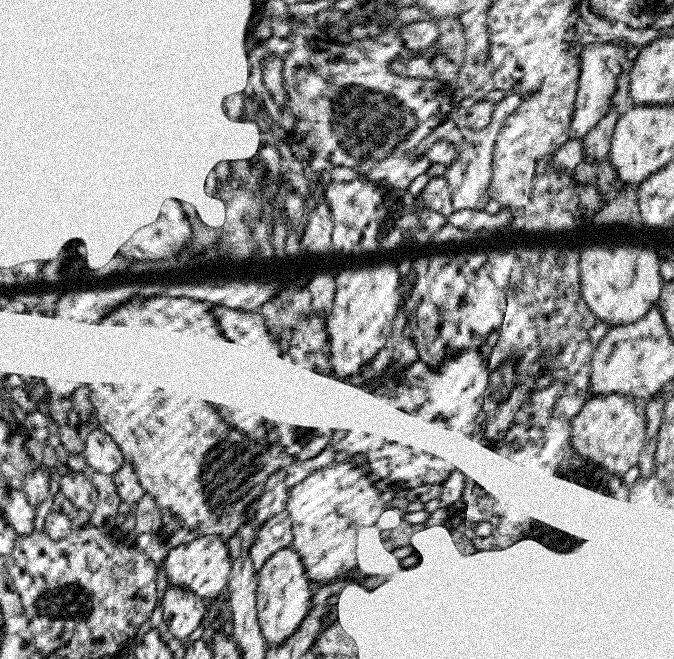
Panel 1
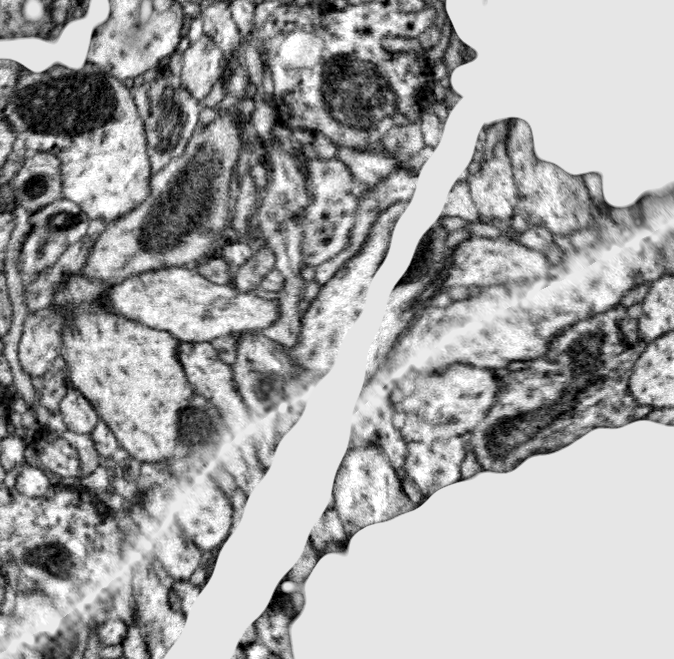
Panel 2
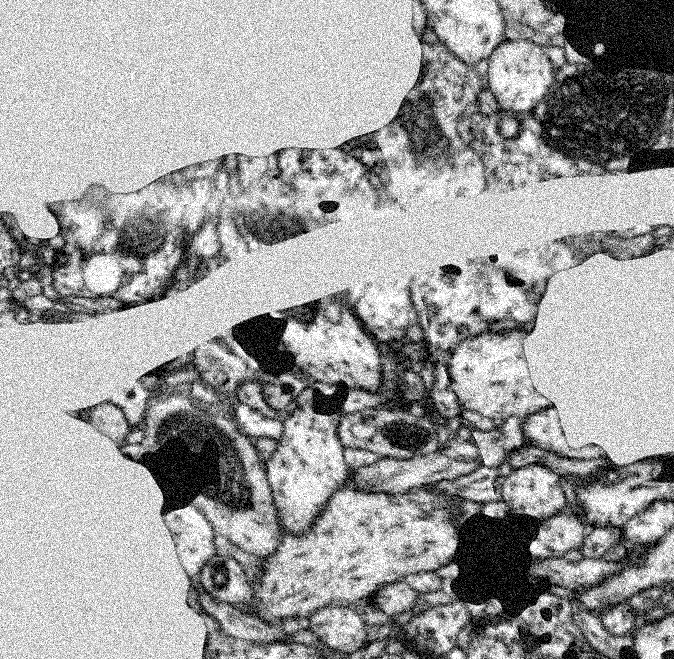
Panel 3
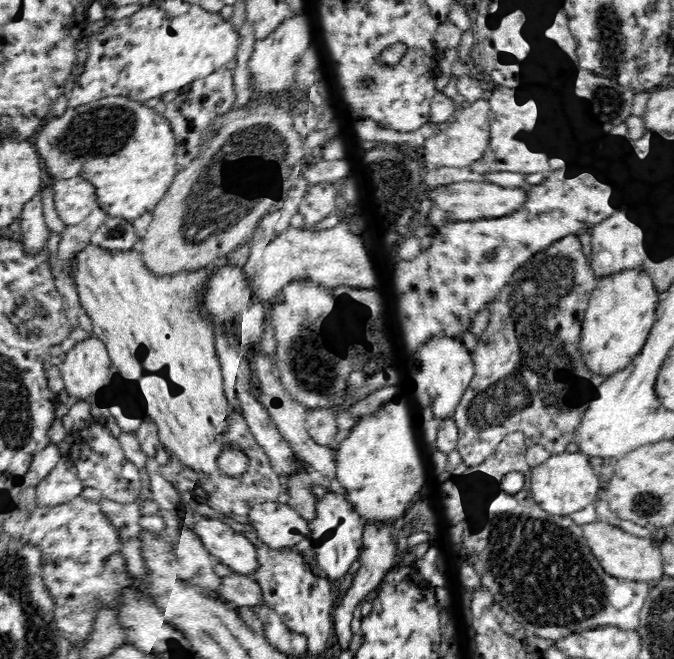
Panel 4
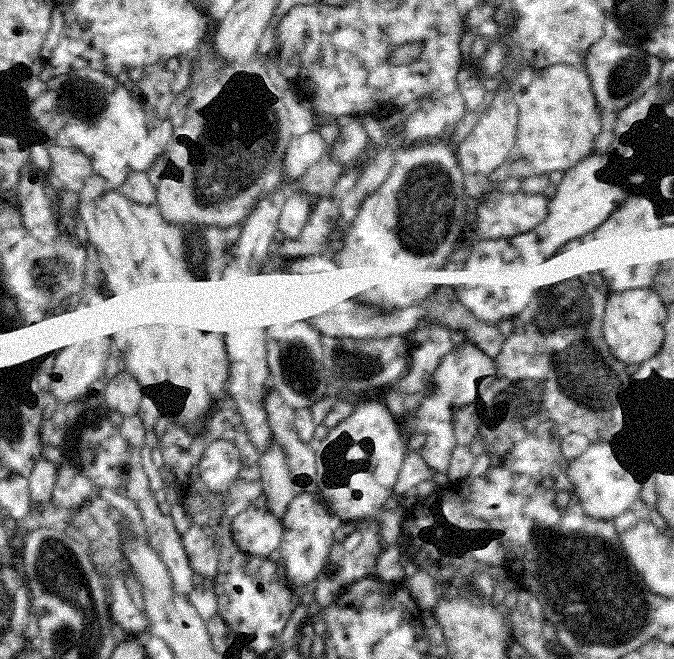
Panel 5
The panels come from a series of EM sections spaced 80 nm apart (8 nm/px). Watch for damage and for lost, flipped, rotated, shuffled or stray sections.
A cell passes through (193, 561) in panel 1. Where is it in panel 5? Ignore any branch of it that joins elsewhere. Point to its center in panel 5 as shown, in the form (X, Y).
(259, 531)

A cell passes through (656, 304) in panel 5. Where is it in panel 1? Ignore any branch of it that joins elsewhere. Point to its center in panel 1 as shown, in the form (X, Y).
(620, 272)

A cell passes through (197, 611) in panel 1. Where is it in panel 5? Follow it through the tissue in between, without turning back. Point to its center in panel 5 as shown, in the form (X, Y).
(201, 552)

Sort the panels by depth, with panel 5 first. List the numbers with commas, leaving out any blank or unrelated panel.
5, 4, 3, 2, 1

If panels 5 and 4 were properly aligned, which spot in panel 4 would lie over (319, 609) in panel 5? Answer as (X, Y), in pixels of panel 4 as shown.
(352, 592)

